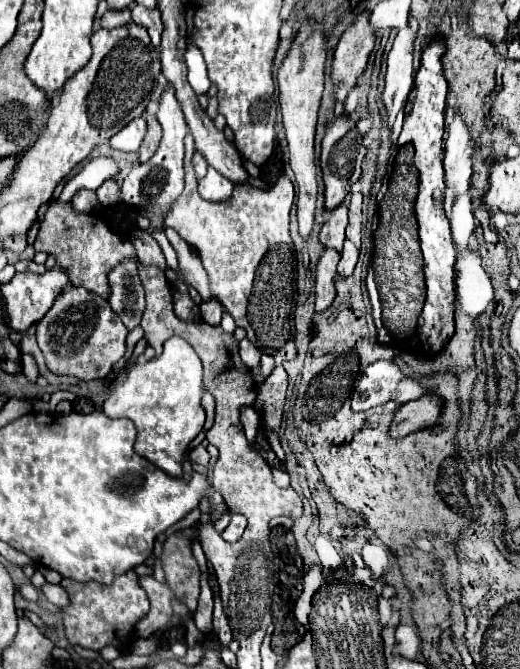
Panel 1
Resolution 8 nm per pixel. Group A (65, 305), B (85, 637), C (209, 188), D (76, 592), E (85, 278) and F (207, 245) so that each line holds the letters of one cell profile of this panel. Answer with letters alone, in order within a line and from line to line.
A
B D
C
E
F

